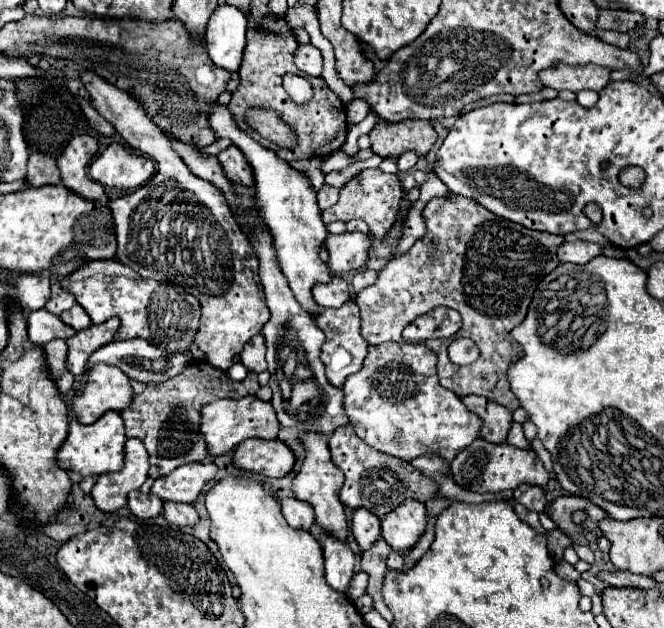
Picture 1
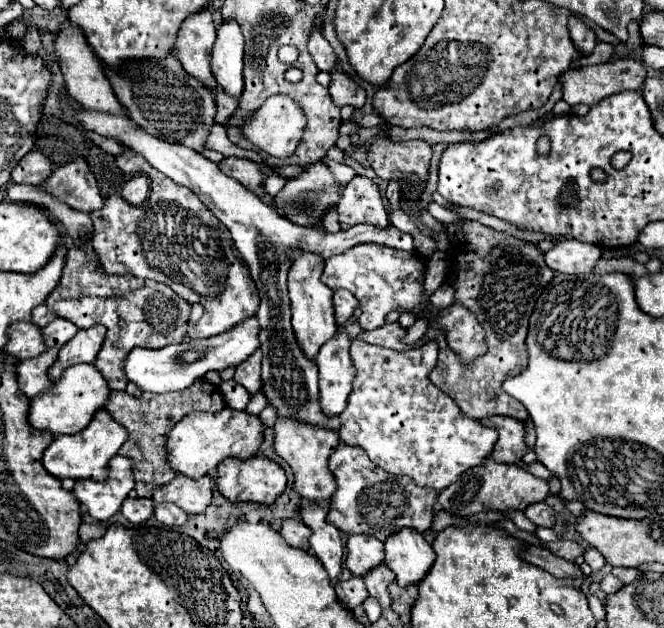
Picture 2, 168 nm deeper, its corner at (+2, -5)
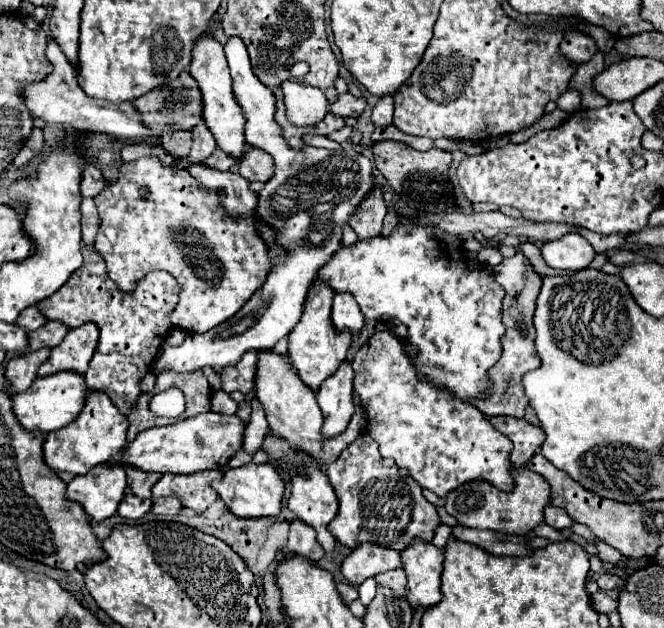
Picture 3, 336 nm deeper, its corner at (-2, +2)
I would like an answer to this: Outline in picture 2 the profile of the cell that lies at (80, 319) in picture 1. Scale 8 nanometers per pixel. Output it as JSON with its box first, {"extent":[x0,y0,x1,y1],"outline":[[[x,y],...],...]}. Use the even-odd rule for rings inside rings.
{"extent":[43,318,79,348],"outline":[[[55,318],[51,324],[47,324],[47,328],[43,328],[43,338],[45,338],[45,344],[61,348],[77,330],[79,328],[73,322],[65,318]]]}

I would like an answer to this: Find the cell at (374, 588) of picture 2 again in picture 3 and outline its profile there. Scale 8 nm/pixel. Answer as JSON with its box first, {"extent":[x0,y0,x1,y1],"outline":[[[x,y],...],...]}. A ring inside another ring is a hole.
{"extent":[375,569,407,595],"outline":[[[395,569],[395,571],[385,571],[385,573],[379,573],[375,577],[377,583],[383,583],[383,585],[389,585],[395,593],[403,595],[405,593],[405,585],[407,585],[407,577],[405,577],[405,571],[403,569]]]}

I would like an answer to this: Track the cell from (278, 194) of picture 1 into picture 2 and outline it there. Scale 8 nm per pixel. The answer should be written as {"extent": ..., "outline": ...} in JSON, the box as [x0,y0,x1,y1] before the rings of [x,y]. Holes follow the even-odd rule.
{"extent":[289,248,337,360],"outline":[[[291,248],[291,268],[289,268],[289,298],[291,298],[291,312],[293,312],[293,328],[297,334],[299,344],[303,346],[303,352],[311,356],[311,360],[317,356],[319,348],[337,332],[337,322],[333,316],[333,290],[327,288],[319,276],[323,272],[323,256],[315,252],[305,252],[303,248]]]}

